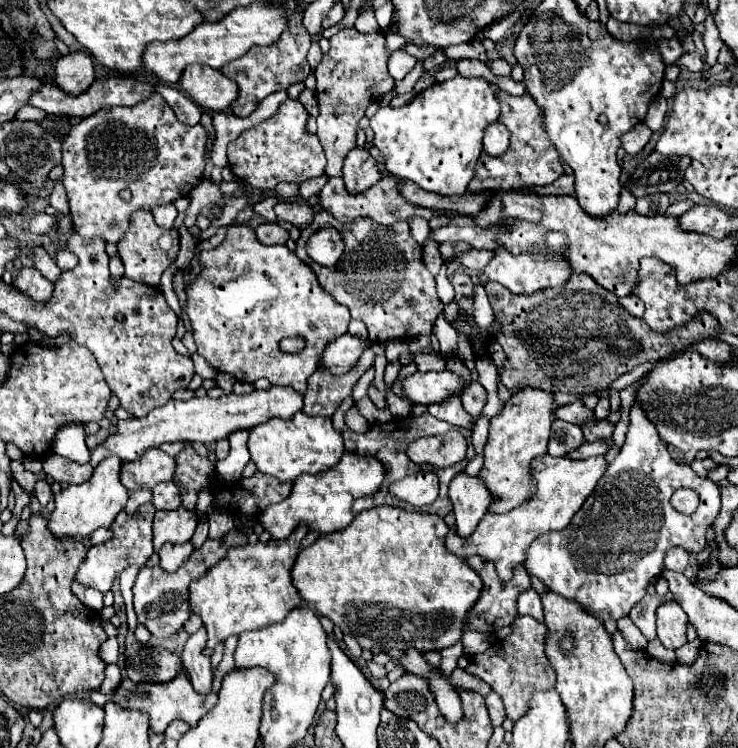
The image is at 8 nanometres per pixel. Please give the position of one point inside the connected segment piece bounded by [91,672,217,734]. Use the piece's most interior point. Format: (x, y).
(176, 700)

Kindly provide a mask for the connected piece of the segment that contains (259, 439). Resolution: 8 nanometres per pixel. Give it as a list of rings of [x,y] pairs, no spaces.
[[[297,412],[291,420],[271,418],[249,432],[249,452],[251,460],[257,464],[257,468],[263,474],[275,476],[279,480],[295,480],[301,474],[317,474],[323,470],[333,468],[345,448],[343,448],[343,436],[333,428],[331,418],[325,416],[307,416],[305,412]]]

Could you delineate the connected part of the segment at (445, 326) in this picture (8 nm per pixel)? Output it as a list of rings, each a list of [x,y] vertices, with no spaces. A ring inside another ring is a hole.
[[[444,311],[435,321],[434,331],[440,345],[440,352],[450,356],[457,350],[457,332],[444,317]]]

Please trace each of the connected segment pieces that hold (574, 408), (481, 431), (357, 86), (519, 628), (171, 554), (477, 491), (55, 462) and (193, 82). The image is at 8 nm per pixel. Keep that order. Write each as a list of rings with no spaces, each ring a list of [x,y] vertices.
[[[573,402],[573,404],[567,404],[567,406],[559,406],[557,410],[555,410],[555,416],[557,418],[561,418],[561,420],[565,420],[565,422],[571,422],[571,424],[585,424],[585,422],[589,422],[589,420],[597,420],[595,418],[595,414],[593,414],[593,410],[589,410],[583,402]]]
[[[480,415],[472,429],[472,444],[477,455],[483,456],[484,446],[488,438],[489,419]]]
[[[347,28],[337,32],[329,42],[331,50],[315,68],[319,102],[317,136],[327,156],[327,176],[341,176],[343,160],[347,152],[355,148],[355,128],[359,120],[365,116],[365,110],[371,102],[377,102],[393,88],[395,80],[387,72],[389,52],[385,50],[385,36],[361,34],[355,28]]]
[[[517,616],[513,626],[515,626],[515,636],[498,640],[487,652],[471,656],[467,672],[487,682],[493,688],[493,692],[497,692],[503,698],[507,716],[511,720],[519,720],[529,710],[529,700],[533,698],[533,692],[555,688],[557,676],[543,652],[545,650],[543,642],[547,634],[545,624],[541,622],[541,632],[539,632],[539,622],[533,620],[533,616]]]
[[[187,542],[187,544],[165,544],[161,550],[159,550],[159,566],[165,570],[165,572],[175,572],[193,552],[193,546]]]
[[[459,472],[449,484],[449,498],[453,502],[459,536],[469,536],[477,528],[477,520],[487,512],[491,502],[489,490],[477,476]]]
[[[49,454],[49,460],[43,460],[43,472],[59,484],[83,484],[89,480],[93,468],[91,464],[75,464],[59,454]]]
[[[191,64],[187,66],[179,82],[185,94],[195,104],[211,112],[227,110],[239,94],[239,88],[233,80],[229,80],[220,70],[215,70],[207,65]]]

